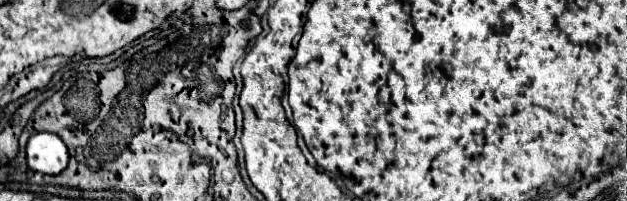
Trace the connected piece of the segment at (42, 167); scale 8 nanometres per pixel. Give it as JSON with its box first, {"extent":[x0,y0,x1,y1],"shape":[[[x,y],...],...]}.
{"extent":[27,134,69,174],"shape":[[[35,134],[27,142],[27,166],[41,174],[59,174],[69,160],[67,146],[55,134]]]}

